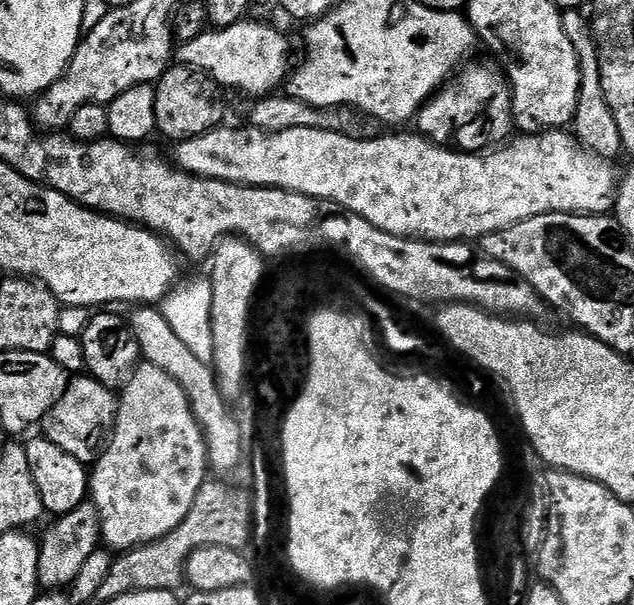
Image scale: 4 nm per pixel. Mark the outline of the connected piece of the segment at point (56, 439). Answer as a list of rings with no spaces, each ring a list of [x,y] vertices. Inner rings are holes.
[[[79,374],[68,383],[61,402],[51,411],[46,421],[46,439],[52,440],[65,454],[73,454],[77,462],[85,466],[94,465],[104,451],[105,445],[115,430],[115,416],[119,412],[116,393],[108,385],[90,374]]]

